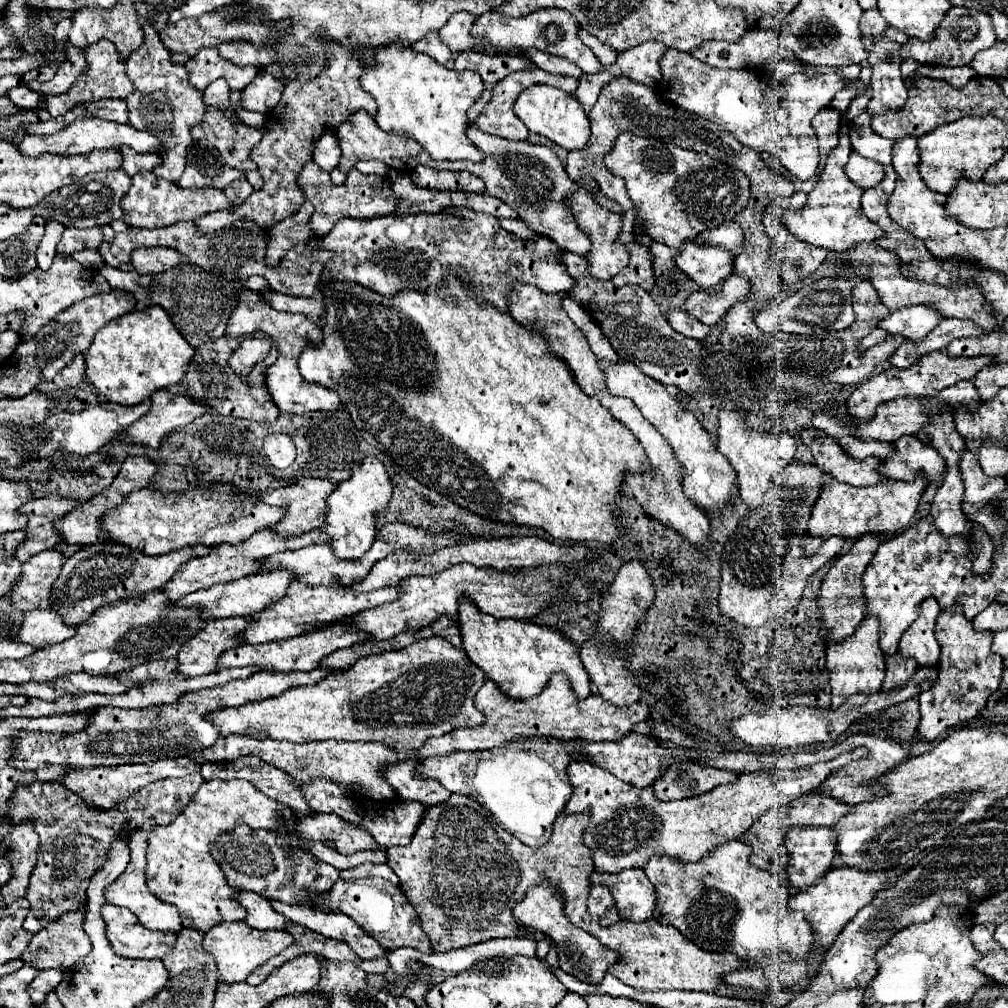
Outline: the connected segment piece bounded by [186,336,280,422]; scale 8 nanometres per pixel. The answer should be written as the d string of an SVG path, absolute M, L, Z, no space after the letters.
M220 336L218 340L212 340L212 342L206 342L204 346L200 346L196 350L192 362L188 364L188 372L186 372L188 394L192 394L192 398L200 398L202 402L208 402L208 408L212 408L224 416L236 416L236 418L256 420L256 422L276 422L276 418L280 416L280 410L272 402L264 374L266 374L266 368L276 362L278 350L272 350L264 362L256 364L256 368L252 370L252 378L248 382L240 382L240 378L236 378L236 374L232 374L232 370L228 370L228 358L230 358L232 350L236 350L236 346L244 338L246 336L236 336L236 338Z

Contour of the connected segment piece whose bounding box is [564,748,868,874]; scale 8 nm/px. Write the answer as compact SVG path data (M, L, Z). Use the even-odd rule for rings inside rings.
M856 748L828 762L816 762L798 770L758 770L740 774L736 782L716 786L714 790L688 800L656 800L652 786L638 788L618 780L612 772L592 762L570 762L568 780L572 796L566 814L582 812L590 816L584 844L594 852L594 868L600 872L622 872L626 868L642 868L652 856L676 856L682 862L698 862L718 846L738 840L756 818L766 810L784 806L800 794L816 790L830 774L844 768L852 760L866 758L866 748Z

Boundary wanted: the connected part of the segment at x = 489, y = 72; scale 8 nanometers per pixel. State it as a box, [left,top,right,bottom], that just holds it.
[454,50,532,123]

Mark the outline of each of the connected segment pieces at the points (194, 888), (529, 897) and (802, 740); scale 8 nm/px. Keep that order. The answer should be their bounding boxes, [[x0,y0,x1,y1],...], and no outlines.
[[146,780,280,932],[512,882,620,986],[728,666,938,748]]

